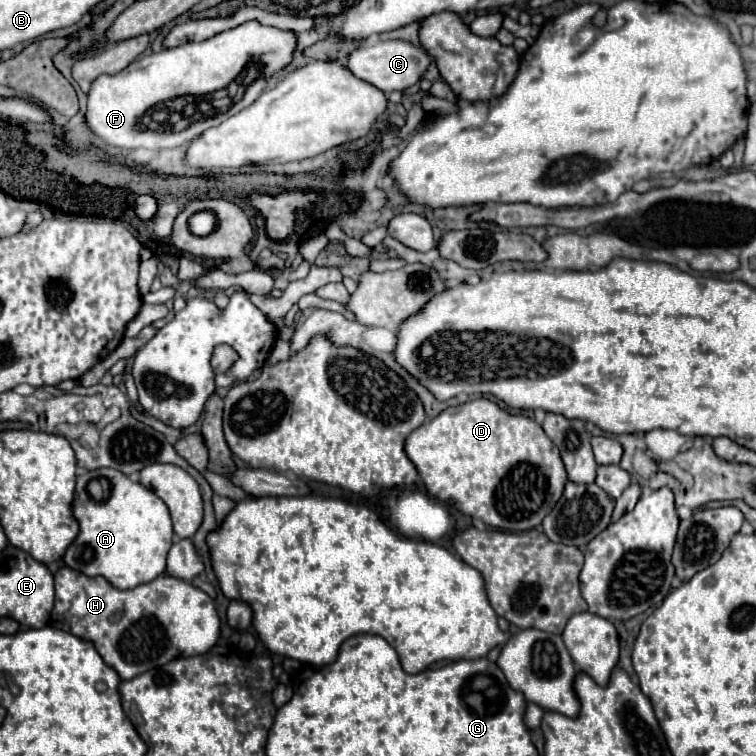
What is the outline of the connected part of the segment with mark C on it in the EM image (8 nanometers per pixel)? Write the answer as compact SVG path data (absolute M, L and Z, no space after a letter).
M379 41L375 45L363 43L357 51L353 51L347 67L355 77L369 81L371 85L379 87L385 93L391 93L391 91L405 91L407 87L419 83L425 77L431 61L433 57L423 47L415 47L409 41Z

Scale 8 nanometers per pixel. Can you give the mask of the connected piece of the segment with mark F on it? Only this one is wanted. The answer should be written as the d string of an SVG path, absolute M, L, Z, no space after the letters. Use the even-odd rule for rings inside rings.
M247 21L211 39L199 43L185 43L173 49L151 53L139 61L133 61L129 67L125 67L121 73L113 77L97 77L97 81L93 81L89 89L89 103L85 115L87 125L93 129L93 133L103 137L105 143L121 149L145 147L161 151L187 145L201 137L205 129L221 125L231 115L255 103L261 91L265 91L267 81L293 61L297 45L299 35L291 29L279 29L263 25L259 21ZM233 81L243 81L241 85L245 87L245 95L227 113L203 119L203 123L189 125L187 129L177 133L149 131L141 125L143 115L157 103L165 103L169 99L183 95L207 95L223 87L229 87L229 83Z

